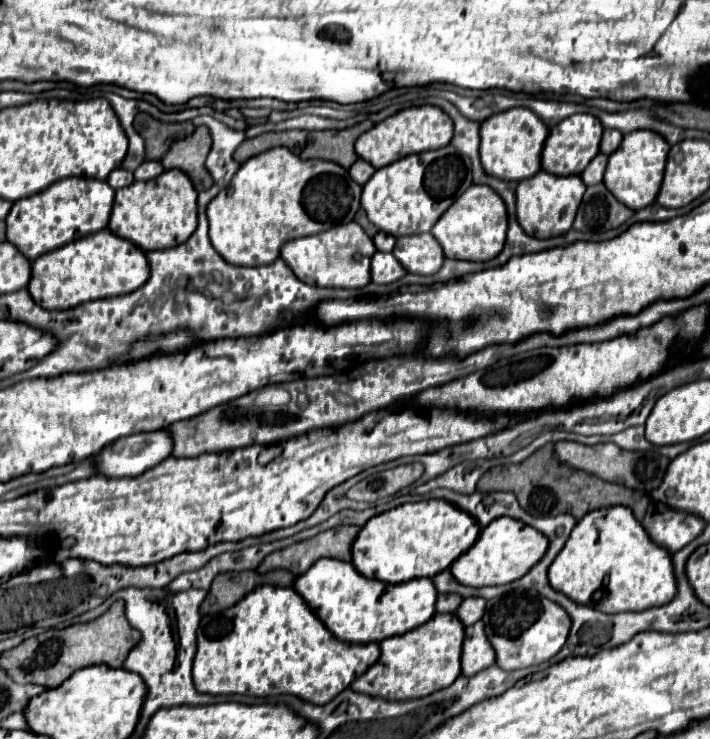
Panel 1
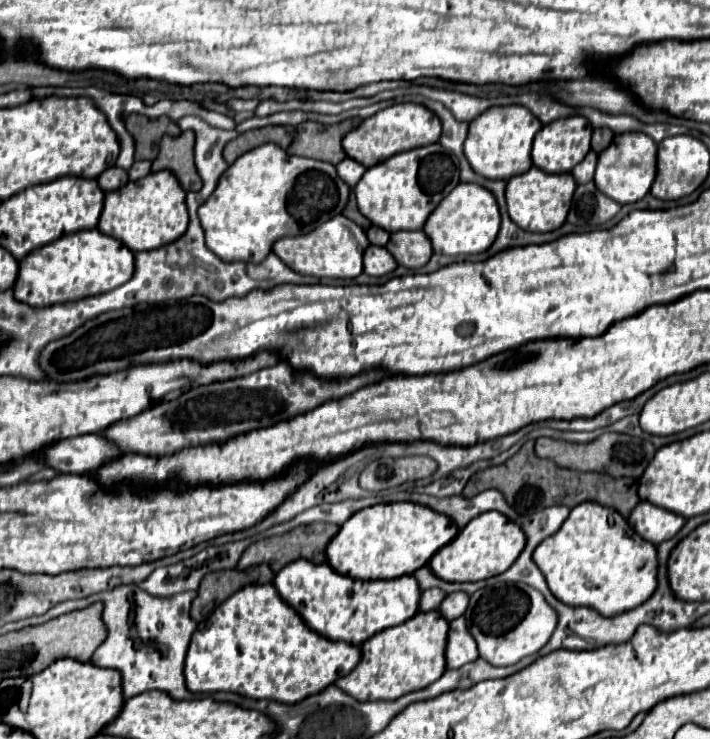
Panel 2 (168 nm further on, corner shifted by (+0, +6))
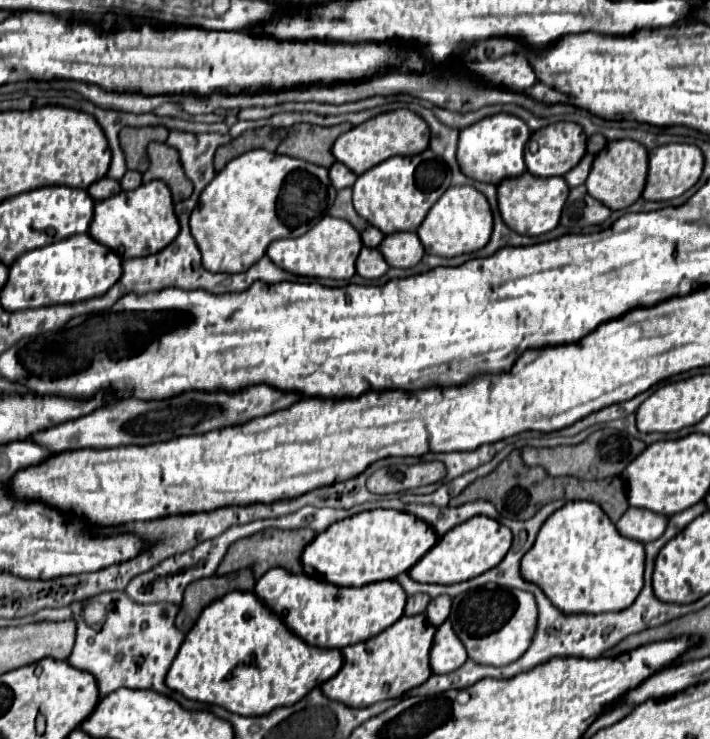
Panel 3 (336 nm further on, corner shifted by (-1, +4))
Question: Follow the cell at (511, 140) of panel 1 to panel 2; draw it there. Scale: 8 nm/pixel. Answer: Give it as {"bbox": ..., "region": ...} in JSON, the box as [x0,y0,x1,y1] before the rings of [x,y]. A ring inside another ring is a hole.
{"bbox":[464,104,542,180],"region":[[[516,104],[514,106],[492,106],[484,114],[480,114],[480,118],[474,118],[470,122],[468,138],[466,138],[466,144],[464,144],[464,154],[470,162],[470,166],[476,170],[476,174],[480,174],[484,178],[492,178],[492,180],[510,180],[512,176],[524,174],[532,168],[530,152],[532,152],[534,136],[538,134],[540,128],[542,128],[540,120],[524,106],[516,106]]]}

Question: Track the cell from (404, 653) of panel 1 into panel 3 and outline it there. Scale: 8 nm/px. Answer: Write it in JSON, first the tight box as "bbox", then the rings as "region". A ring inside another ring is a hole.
{"bbox":[321,614,435,706],"region":[[[423,614],[401,616],[379,636],[343,648],[343,666],[331,680],[321,684],[321,692],[349,706],[371,706],[381,700],[399,698],[403,692],[423,684],[431,676],[429,648],[433,642],[433,632],[435,628],[425,624]]]}

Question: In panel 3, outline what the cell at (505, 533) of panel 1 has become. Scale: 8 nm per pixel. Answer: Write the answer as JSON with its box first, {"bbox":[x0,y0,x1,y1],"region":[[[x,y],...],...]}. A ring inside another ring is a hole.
{"bbox":[407,516,511,584],"region":[[[473,516],[467,522],[455,526],[445,536],[441,536],[433,550],[429,550],[407,574],[417,582],[429,584],[457,584],[469,578],[475,578],[491,568],[495,568],[505,552],[511,548],[511,532],[509,528],[497,524],[497,520],[489,516]]]}

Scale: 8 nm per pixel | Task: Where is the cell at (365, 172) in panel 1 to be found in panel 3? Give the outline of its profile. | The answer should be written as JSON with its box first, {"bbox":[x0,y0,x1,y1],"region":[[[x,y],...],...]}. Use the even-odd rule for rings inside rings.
{"bbox":[329,162,357,190],"region":[[[335,162],[329,168],[329,180],[339,190],[339,188],[345,188],[345,186],[351,186],[357,180],[357,176],[349,168],[345,168],[341,162]]]}

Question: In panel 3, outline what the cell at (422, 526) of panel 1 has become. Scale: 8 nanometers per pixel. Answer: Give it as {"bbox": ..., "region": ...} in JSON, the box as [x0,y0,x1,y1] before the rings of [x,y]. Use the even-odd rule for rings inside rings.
{"bbox":[301,510,437,586],"region":[[[367,510],[359,512],[351,518],[331,524],[325,532],[317,534],[311,544],[301,552],[301,566],[305,576],[313,576],[325,580],[335,586],[365,586],[369,582],[393,580],[401,572],[407,572],[413,564],[417,564],[437,542],[435,532],[429,532],[429,526],[423,520],[409,516],[407,512],[397,510]]]}

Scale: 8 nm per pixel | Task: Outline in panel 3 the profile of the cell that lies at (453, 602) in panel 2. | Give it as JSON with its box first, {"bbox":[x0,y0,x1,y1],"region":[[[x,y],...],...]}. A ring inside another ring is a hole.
{"bbox":[425,596,451,626],"region":[[[437,596],[435,600],[431,600],[425,610],[425,618],[429,620],[429,624],[441,626],[449,616],[449,604],[451,604],[449,596]]]}

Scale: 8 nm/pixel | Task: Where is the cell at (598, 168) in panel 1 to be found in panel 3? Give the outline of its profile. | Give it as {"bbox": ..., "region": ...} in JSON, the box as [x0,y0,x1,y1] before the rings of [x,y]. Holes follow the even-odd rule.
{"bbox":[565,154,593,188],"region":[[[585,154],[585,156],[581,158],[581,162],[577,164],[577,168],[573,168],[571,172],[565,174],[567,186],[569,186],[569,188],[575,188],[575,186],[585,184],[585,180],[587,180],[587,176],[589,176],[589,170],[591,170],[591,164],[593,164],[593,156]]]}

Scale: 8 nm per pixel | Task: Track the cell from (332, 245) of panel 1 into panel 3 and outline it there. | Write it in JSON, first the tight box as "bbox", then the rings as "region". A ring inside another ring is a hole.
{"bbox":[267,216,363,280],"region":[[[325,216],[321,222],[317,222],[309,232],[305,232],[299,238],[285,238],[285,240],[271,242],[267,248],[267,256],[277,266],[285,268],[291,274],[349,280],[355,274],[355,260],[361,248],[363,248],[361,236],[349,222]]]}

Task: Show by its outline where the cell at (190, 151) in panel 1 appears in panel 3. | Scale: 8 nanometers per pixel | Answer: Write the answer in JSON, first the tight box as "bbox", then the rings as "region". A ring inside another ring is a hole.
{"bbox":[143,144,193,202],"region":[[[149,144],[147,146],[149,156],[149,168],[143,174],[143,182],[161,180],[169,186],[173,202],[183,202],[191,196],[193,184],[185,180],[185,174],[181,172],[181,164],[177,160],[177,150],[169,148],[167,144]]]}

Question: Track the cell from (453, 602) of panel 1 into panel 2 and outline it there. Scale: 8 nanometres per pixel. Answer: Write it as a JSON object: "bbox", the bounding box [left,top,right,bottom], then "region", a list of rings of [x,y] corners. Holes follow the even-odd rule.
{"bbox":[420,588,446,612],"region":[[[430,588],[430,590],[424,590],[422,592],[422,598],[420,598],[420,610],[422,612],[430,612],[430,610],[436,610],[440,606],[440,602],[444,600],[446,592],[440,590],[440,588]]]}

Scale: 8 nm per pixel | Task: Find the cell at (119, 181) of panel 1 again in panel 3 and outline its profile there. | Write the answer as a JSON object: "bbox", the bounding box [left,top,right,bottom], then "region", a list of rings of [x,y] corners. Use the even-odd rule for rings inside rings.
{"bbox":[87,178,121,200],"region":[[[103,178],[103,180],[95,182],[95,184],[91,184],[91,186],[87,188],[87,192],[89,192],[89,196],[91,196],[93,200],[105,200],[105,198],[109,198],[109,196],[119,194],[119,192],[121,192],[121,186],[119,186],[117,180]]]}

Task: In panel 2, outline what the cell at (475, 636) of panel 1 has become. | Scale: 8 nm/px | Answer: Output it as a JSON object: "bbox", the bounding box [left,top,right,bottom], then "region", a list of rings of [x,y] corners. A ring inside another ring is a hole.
{"bbox":[446,618,478,668],"region":[[[456,618],[450,622],[446,658],[448,658],[448,668],[460,668],[478,658],[476,640],[468,632],[464,618]]]}

